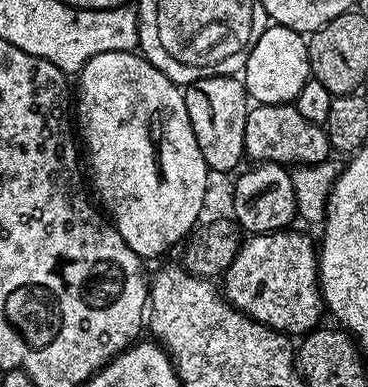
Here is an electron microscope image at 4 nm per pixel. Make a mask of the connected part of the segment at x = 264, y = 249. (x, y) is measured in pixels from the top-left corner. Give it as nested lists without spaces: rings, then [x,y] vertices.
[[[279,231],[276,233],[260,233],[250,235],[241,242],[238,253],[232,259],[224,274],[224,296],[234,308],[251,317],[253,321],[261,321],[270,329],[277,329],[287,335],[305,335],[312,329],[319,328],[318,321],[324,317],[322,286],[318,283],[318,249],[302,233]]]

